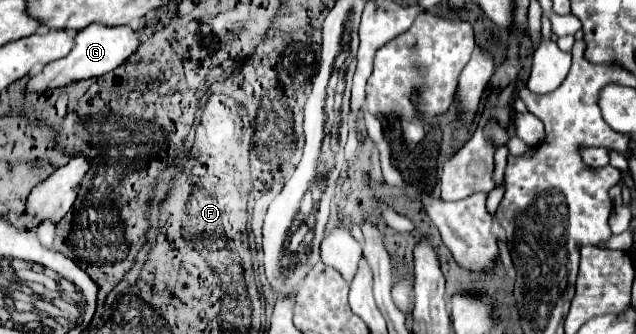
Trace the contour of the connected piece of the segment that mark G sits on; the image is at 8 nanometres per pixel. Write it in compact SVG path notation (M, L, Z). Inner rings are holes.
M91 23L89 27L81 29L73 39L75 39L73 51L67 57L45 65L37 75L33 75L29 79L29 83L25 87L27 95L45 93L49 89L65 87L71 81L81 81L81 79L91 79L91 77L105 75L105 73L113 71L115 67L119 67L121 63L125 63L125 59L131 53L135 53L137 47L139 47L139 37L127 25L125 27L107 27L107 25L101 25L101 23Z

